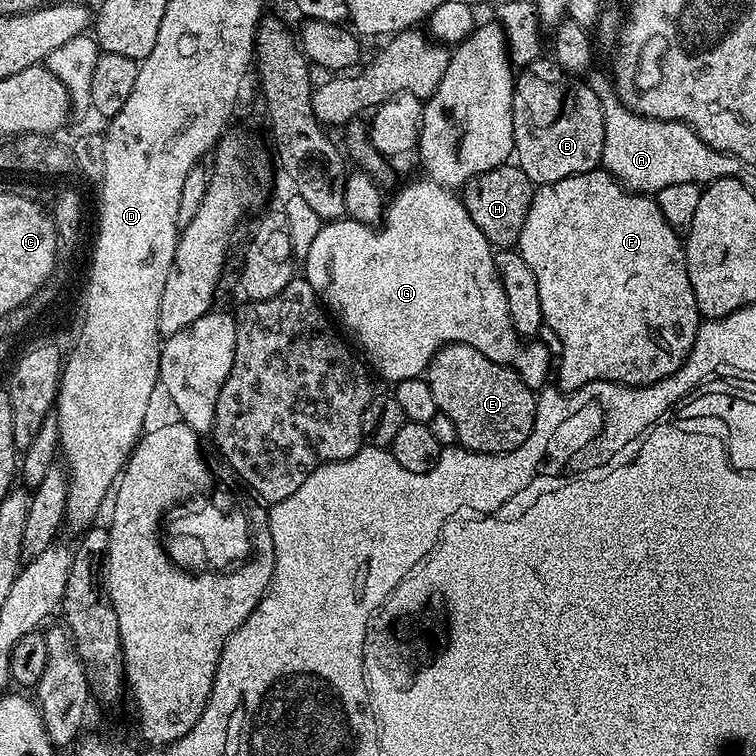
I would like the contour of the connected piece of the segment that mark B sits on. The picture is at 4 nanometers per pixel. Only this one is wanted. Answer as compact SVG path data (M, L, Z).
M539 58L515 73L512 85L514 163L535 186L594 172L601 167L604 107L583 79L559 68L551 58Z

